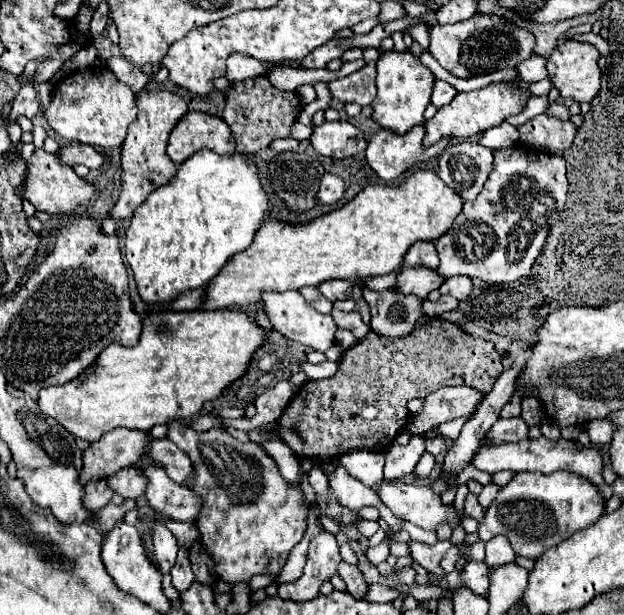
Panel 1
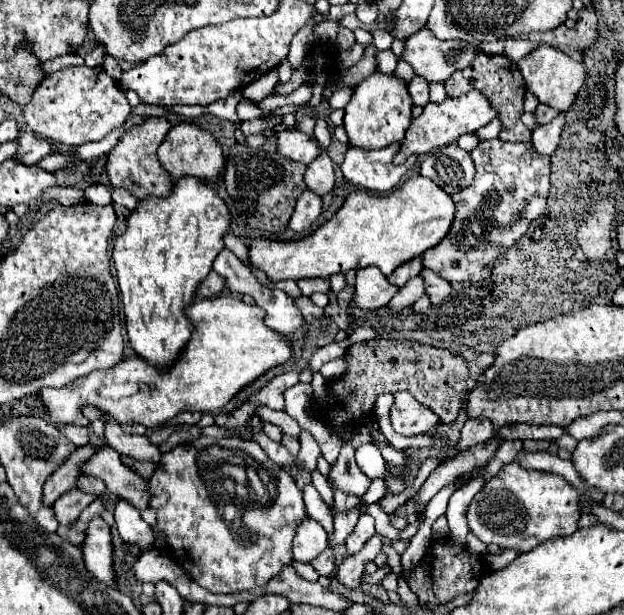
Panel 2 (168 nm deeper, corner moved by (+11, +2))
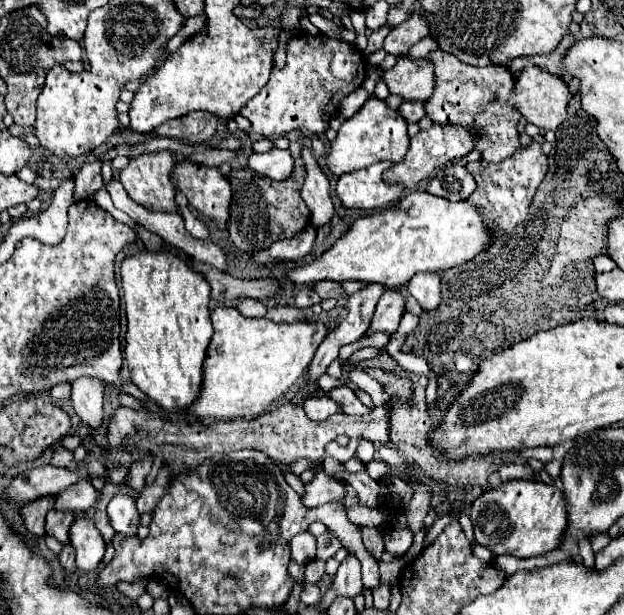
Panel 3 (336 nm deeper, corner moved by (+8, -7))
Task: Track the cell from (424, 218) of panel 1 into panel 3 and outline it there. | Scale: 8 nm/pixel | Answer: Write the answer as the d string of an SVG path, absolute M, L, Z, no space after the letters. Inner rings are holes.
M411 191L407 197L401 199L401 203L391 205L389 209L381 209L373 215L363 215L359 219L355 219L355 223L347 229L347 233L337 239L333 243L333 247L329 251L325 251L321 257L317 257L315 261L295 267L287 273L287 277L295 283L295 285L303 285L303 283L317 283L317 281L363 281L363 283L383 283L385 287L399 287L405 285L415 273L421 272L443 272L443 269L449 267L459 267L467 261L471 261L475 255L479 255L481 251L485 251L489 247L489 231L487 227L483 227L481 215L475 211L475 207L471 207L471 203L467 201L447 201L443 197L431 195L427 191Z

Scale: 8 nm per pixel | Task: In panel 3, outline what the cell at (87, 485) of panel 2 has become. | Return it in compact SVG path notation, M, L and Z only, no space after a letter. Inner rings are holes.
M91 481L77 483L75 487L69 487L67 491L61 491L57 495L55 509L61 511L89 511L95 507L99 499L99 491L91 485Z

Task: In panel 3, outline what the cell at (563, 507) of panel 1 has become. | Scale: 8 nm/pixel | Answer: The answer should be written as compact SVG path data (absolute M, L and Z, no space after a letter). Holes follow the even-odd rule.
M511 479L485 491L471 503L471 521L479 545L491 549L495 555L537 557L557 549L567 529L567 507L563 491L543 481Z

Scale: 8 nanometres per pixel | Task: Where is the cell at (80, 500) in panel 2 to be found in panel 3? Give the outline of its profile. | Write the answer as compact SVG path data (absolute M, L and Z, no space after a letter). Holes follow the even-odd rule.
M49 511L47 513L47 523L45 523L45 531L49 535L53 535L55 539L59 539L61 543L69 543L69 527L75 521L75 513L71 511Z

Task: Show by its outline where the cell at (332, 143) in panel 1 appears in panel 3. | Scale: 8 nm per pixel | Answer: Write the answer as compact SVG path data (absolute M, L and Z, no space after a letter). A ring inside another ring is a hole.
M271 149L267 153L253 153L249 169L259 171L271 179L287 179L295 169L295 159L289 149Z

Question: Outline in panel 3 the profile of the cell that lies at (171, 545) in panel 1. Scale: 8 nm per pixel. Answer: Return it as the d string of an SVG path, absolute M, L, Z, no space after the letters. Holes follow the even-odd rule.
M117 493L109 505L107 505L107 515L111 519L111 525L117 533L133 537L137 535L137 527L139 527L139 513L135 507L135 501L129 495Z

